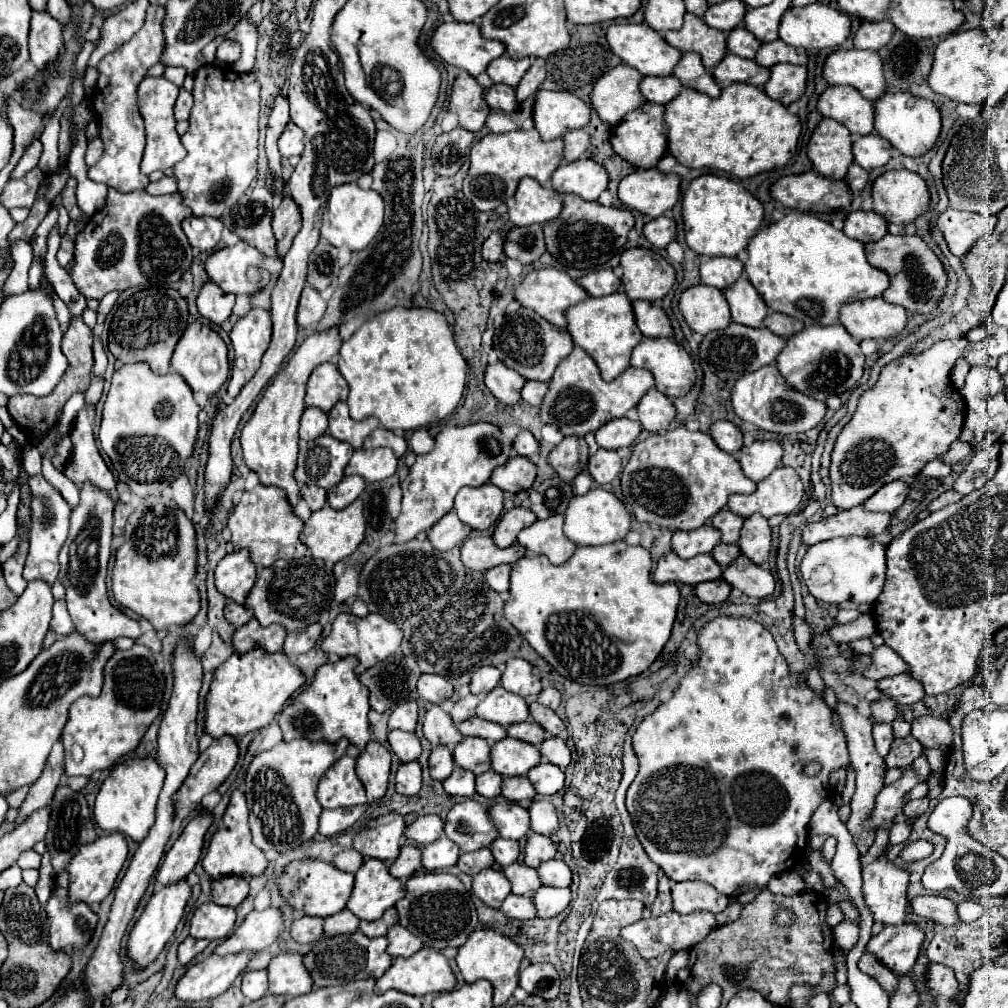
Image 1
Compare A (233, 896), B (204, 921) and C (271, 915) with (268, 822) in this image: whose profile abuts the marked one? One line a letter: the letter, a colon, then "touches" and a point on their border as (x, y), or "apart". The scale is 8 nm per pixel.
A: apart
B: apart
C: apart

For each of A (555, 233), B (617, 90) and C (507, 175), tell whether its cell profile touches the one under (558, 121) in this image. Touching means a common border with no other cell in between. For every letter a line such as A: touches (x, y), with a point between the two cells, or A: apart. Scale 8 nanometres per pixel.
A: apart
B: touches (590, 108)
C: touches (542, 138)

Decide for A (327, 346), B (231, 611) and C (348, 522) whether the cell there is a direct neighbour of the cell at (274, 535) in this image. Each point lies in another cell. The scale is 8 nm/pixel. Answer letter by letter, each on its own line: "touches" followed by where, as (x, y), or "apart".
A: touches (283, 490)
B: apart
C: touches (301, 541)

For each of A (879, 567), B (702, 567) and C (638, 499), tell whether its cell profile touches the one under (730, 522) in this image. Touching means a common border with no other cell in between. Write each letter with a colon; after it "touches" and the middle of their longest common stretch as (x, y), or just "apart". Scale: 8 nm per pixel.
A: apart
B: apart
C: touches (715, 513)

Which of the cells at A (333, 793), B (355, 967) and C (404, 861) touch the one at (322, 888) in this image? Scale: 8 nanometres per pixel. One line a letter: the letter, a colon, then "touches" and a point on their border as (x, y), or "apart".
A: apart
B: apart
C: apart

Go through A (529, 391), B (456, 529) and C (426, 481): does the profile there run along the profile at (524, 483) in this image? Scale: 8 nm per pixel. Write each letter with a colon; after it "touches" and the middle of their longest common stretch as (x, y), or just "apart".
A: apart
B: apart
C: touches (499, 465)

